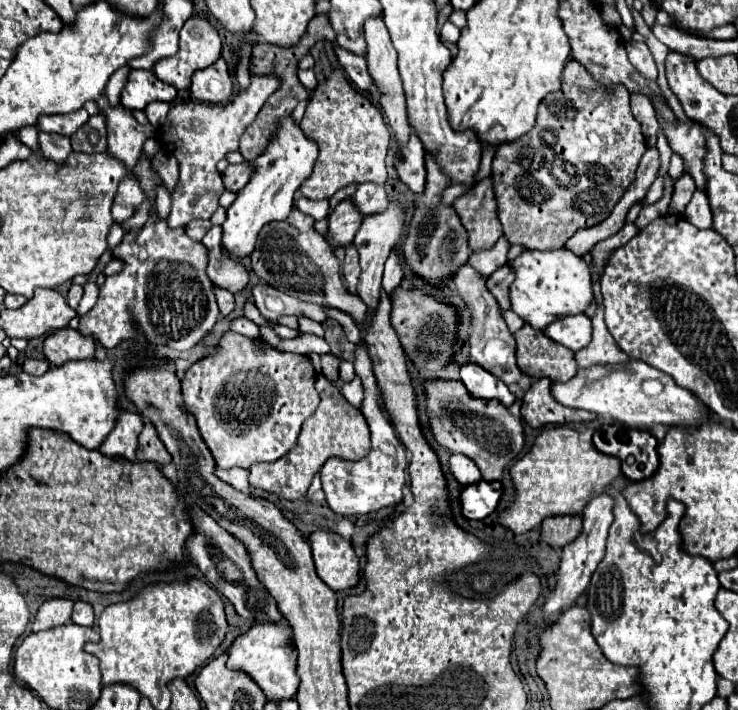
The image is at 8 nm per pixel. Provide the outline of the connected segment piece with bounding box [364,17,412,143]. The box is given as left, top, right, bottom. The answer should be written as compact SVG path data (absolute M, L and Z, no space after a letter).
M382 17L376 19L368 19L364 23L364 33L366 33L366 63L368 63L368 71L372 75L372 79L376 81L378 89L380 89L380 105L384 109L384 117L388 121L388 127L392 129L392 133L396 135L398 143L406 143L412 129L408 127L408 119L406 119L406 99L404 99L404 89L402 89L402 79L398 75L398 65L396 65L396 49L392 47L388 29L384 27Z

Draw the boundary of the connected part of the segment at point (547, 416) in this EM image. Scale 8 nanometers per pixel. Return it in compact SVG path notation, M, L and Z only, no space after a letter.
M538 379L524 395L522 417L526 423L534 425L536 429L548 423L574 423L574 421L594 421L596 415L590 411L576 411L572 407L564 407L556 403L550 393L550 379Z

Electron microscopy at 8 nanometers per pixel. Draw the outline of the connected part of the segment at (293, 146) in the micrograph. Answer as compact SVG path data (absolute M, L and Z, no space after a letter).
M290 115L280 119L280 127L276 135L270 139L268 147L260 157L252 161L252 179L236 195L236 201L226 211L226 221L222 225L224 229L222 243L230 255L238 255L238 257L250 255L256 237L266 223L288 219L294 205L292 201L294 193L310 177L316 157L318 157L318 145L314 143L314 139L306 137L306 133Z

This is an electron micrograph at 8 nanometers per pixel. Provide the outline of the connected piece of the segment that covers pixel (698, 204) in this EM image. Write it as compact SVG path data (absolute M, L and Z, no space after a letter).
M696 191L693 194L690 203L686 205L684 217L698 229L710 229L712 227L712 213L710 213L710 205L708 205L708 197L702 191Z

